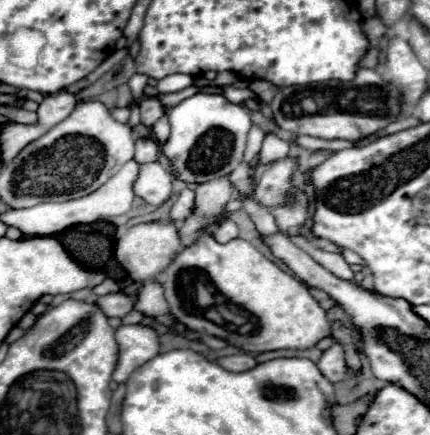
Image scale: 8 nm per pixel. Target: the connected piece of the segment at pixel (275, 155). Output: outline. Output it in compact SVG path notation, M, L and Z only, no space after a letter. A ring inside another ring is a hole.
M266 134L264 144L262 144L262 150L260 150L260 162L262 164L268 164L268 162L274 162L274 160L286 158L288 152L290 152L290 144L288 142L280 140L274 134Z

